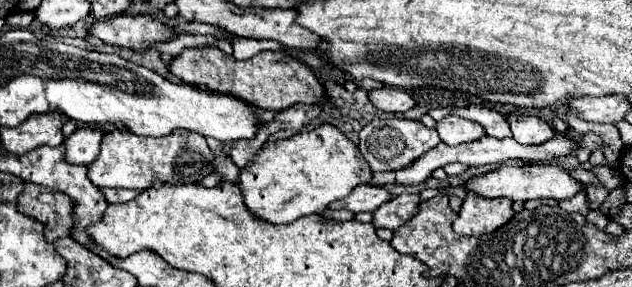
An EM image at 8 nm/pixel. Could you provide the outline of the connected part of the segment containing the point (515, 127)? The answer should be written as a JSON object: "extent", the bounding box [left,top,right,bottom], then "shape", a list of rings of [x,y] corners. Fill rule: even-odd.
{"extent":[506,111,554,145],"shape":[[[510,111],[506,113],[506,121],[512,129],[514,139],[522,145],[538,145],[548,141],[554,135],[552,123],[548,123],[544,117],[538,117],[538,115]]]}

